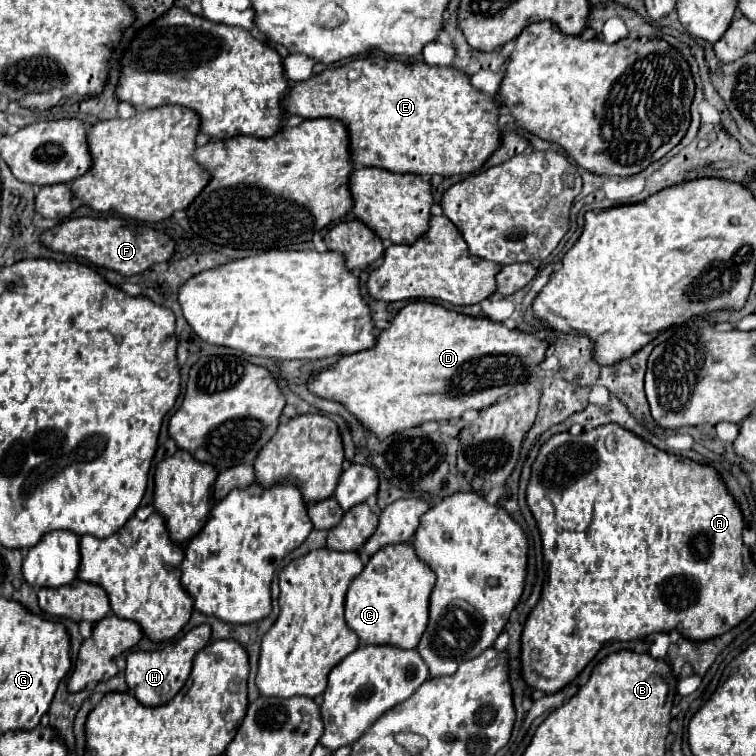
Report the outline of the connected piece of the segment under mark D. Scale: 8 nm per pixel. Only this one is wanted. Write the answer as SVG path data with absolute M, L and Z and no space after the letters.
M414 301L404 305L386 329L376 337L376 345L352 355L342 355L332 367L320 371L308 389L328 401L342 403L376 439L384 441L392 433L416 427L424 421L458 419L468 409L486 409L504 393L526 383L528 375L538 369L546 353L546 345L534 335L506 329L486 317L468 317L448 311L430 301Z

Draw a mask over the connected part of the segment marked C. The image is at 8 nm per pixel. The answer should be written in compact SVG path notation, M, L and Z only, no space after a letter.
M410 543L388 545L374 553L346 593L346 625L364 645L414 649L428 625L428 597L436 575L418 561Z

